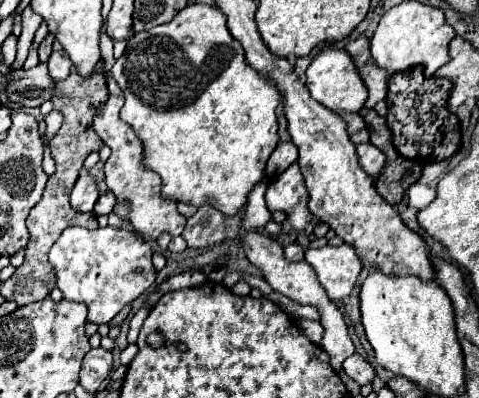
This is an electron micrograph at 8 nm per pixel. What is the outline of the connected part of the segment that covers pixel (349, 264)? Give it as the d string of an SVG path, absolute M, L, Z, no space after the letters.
M348 244L308 248L306 262L314 268L328 298L334 302L346 298L352 292L354 282L362 270L362 262L356 256L356 250Z

